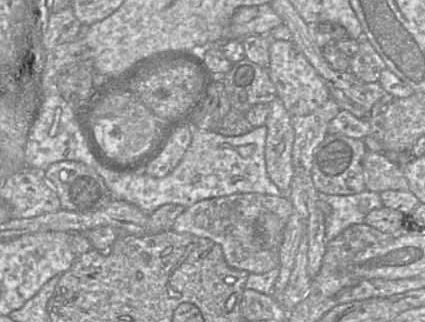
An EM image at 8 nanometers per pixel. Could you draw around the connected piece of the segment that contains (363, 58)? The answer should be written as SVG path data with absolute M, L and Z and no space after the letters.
M366 38L360 39L358 52L349 59L349 71L363 82L375 83L386 67L372 44Z

